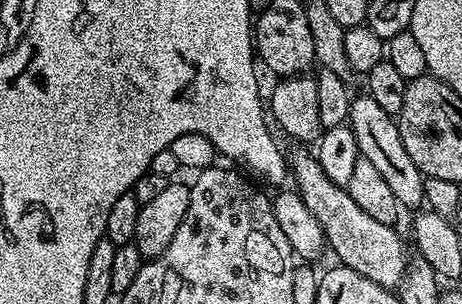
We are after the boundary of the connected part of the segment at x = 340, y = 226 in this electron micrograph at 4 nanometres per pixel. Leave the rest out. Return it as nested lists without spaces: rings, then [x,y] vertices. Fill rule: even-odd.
[[[304,148],[287,155],[286,161],[291,181],[298,191],[302,204],[310,208],[314,220],[322,224],[324,241],[329,251],[336,253],[335,261],[341,266],[358,272],[358,276],[366,276],[366,280],[374,280],[374,284],[396,288],[400,284],[406,261],[404,242],[396,235],[395,225],[387,226],[382,220],[373,220],[367,212],[362,212],[354,200],[350,200],[345,187],[334,184],[324,172],[322,164],[318,164],[315,153]]]

